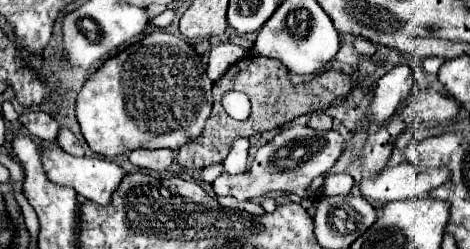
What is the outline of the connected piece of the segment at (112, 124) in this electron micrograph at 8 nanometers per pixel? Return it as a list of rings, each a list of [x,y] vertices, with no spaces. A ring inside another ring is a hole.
[[[150,32],[148,36],[144,36],[140,42],[124,48],[122,52],[118,52],[116,56],[108,58],[96,72],[92,72],[88,76],[88,80],[84,82],[80,94],[78,94],[78,100],[76,100],[76,118],[78,118],[78,124],[80,124],[80,130],[82,130],[82,136],[86,138],[88,146],[100,154],[100,156],[118,156],[118,154],[124,154],[124,152],[132,152],[136,148],[170,148],[170,150],[178,150],[180,146],[184,146],[188,140],[196,138],[202,128],[204,128],[204,122],[208,118],[212,110],[212,80],[206,76],[206,68],[202,64],[202,58],[196,54],[196,50],[184,42],[180,36],[174,36],[174,34],[168,34],[168,32]]]

